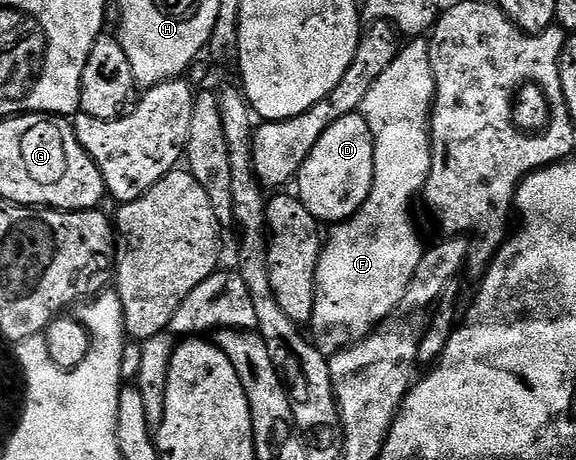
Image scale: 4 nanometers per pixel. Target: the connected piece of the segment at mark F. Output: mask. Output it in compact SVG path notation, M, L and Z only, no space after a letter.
M412 38L401 47L400 52L394 58L394 62L390 62L390 66L383 72L379 78L374 81L374 86L370 86L366 98L362 98L362 106L359 113L366 118L366 126L370 126L370 134L376 139L374 142L374 178L372 179L372 189L366 198L366 202L356 213L348 220L342 220L338 224L331 225L329 234L323 241L320 249L320 261L318 262L318 270L316 271L316 305L314 306L314 314L312 315L312 323L310 325L310 339L322 355L333 357L337 352L341 352L350 344L355 344L357 340L364 339L369 332L375 329L377 324L389 316L398 306L398 302L402 302L402 294L406 294L406 290L410 286L410 282L414 278L414 270L418 270L418 262L422 262L426 251L426 244L420 241L420 232L416 229L416 224L412 221L412 199L421 195L426 178L430 174L430 166L432 165L432 134L430 131L430 121L432 119L432 102L436 98L436 83L434 82L434 70L430 66L430 50L428 49L427 39Z

